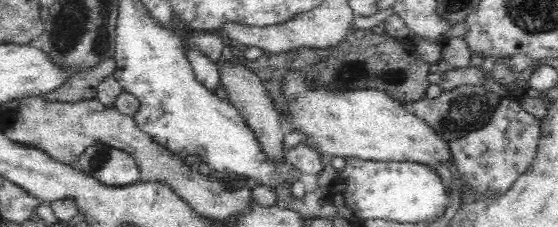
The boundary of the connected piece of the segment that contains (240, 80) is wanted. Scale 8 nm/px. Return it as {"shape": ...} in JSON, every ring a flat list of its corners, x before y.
{"shape":[[221,56,219,59,215,61,216,68,218,69,219,74,219,83,221,83,221,87,225,89,225,93,227,93,227,102,231,104,231,106,237,109,241,118,245,121,245,124,249,127,249,130,256,136,256,138,261,142,261,146,263,146,264,153,270,159,282,160,285,159,286,149,283,146,283,129,281,129,281,121,280,114,275,110,273,101,271,97,266,93,265,87,261,85,261,81,259,81,259,77,247,67,247,63,245,61,241,63,241,61,234,57,231,61,225,61]]}

